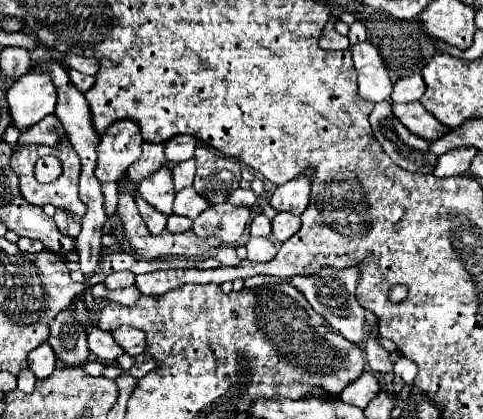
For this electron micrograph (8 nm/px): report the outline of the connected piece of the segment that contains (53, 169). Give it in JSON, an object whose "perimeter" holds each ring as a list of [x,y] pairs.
{"perimeter":[[[41,157],[35,165],[34,175],[40,183],[49,183],[62,173],[62,164],[57,157]]]}

